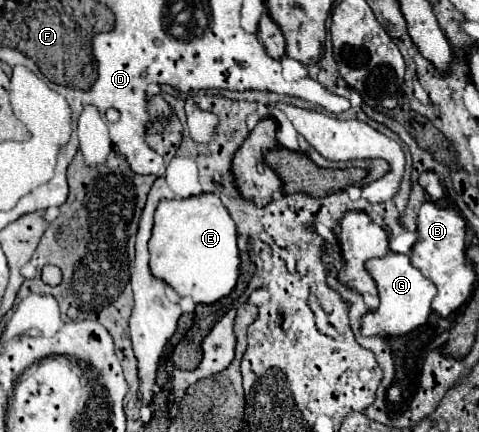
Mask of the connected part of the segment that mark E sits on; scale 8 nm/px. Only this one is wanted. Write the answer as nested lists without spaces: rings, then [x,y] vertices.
[[[201,193],[187,199],[163,199],[155,211],[155,227],[149,239],[151,273],[169,283],[181,297],[191,297],[195,303],[215,303],[229,295],[239,277],[237,231],[231,215],[215,193]]]

